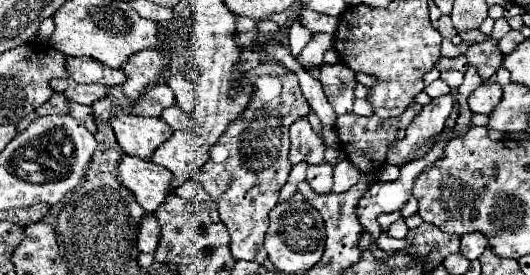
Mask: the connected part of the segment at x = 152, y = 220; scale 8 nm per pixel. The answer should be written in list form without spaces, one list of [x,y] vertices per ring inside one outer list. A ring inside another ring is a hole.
[[[147,214],[141,220],[141,228],[139,228],[139,236],[137,236],[137,248],[141,252],[153,254],[157,250],[157,244],[159,244],[159,232],[161,232],[159,220],[153,214]]]

